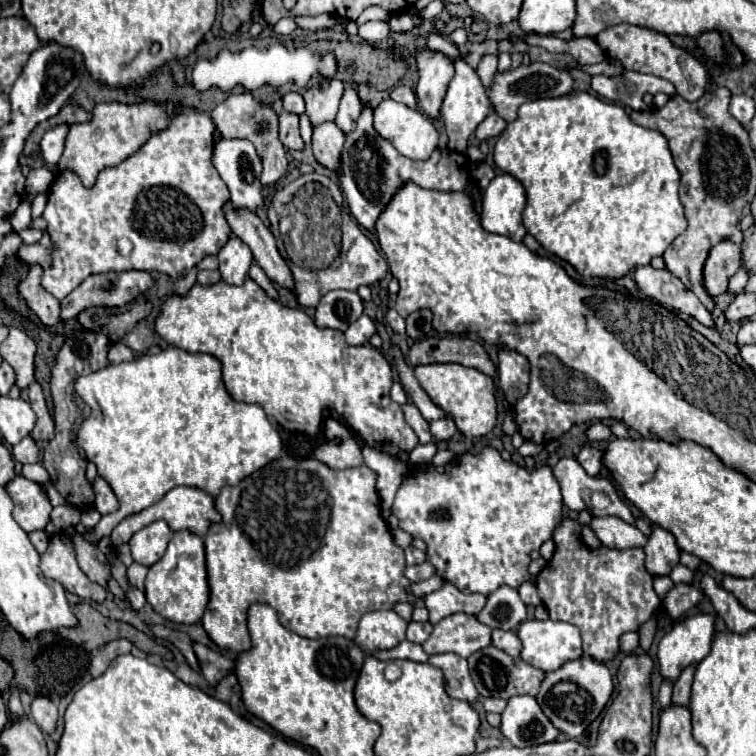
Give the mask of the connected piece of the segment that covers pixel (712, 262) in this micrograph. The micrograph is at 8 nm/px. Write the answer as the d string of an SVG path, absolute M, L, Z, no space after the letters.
M723 240L711 248L705 262L705 288L711 296L719 296L727 290L729 278L741 266L741 248L731 240Z

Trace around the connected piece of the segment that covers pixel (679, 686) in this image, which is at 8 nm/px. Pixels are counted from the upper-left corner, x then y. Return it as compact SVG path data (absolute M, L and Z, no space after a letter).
M697 664L687 666L681 672L681 676L677 678L675 688L673 688L673 702L675 704L681 704L681 706L687 706L689 704L689 694L691 694L691 682L693 682L693 674L695 674L695 666Z

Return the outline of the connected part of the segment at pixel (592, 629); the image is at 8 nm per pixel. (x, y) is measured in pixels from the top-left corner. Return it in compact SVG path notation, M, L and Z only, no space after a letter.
M565 518L557 526L557 530L553 532L553 540L557 544L555 554L549 560L549 564L539 572L535 586L539 590L539 598L541 598L543 606L547 608L551 620L563 620L563 622L575 624L581 630L583 654L587 654L599 662L609 662L619 652L621 634L639 630L639 626L651 618L655 608L661 606L661 602L653 590L653 578L649 576L649 572L643 566L645 554L641 548L617 550L617 548L601 546L597 550L589 550L579 540L579 534L581 534L581 524L571 518Z

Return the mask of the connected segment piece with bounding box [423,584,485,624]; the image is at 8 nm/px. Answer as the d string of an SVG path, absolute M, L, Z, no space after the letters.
M445 584L441 590L431 592L425 600L425 606L429 610L429 622L437 624L439 620L447 618L449 614L465 612L477 616L481 608L485 606L485 596L481 594L463 594L453 584Z

